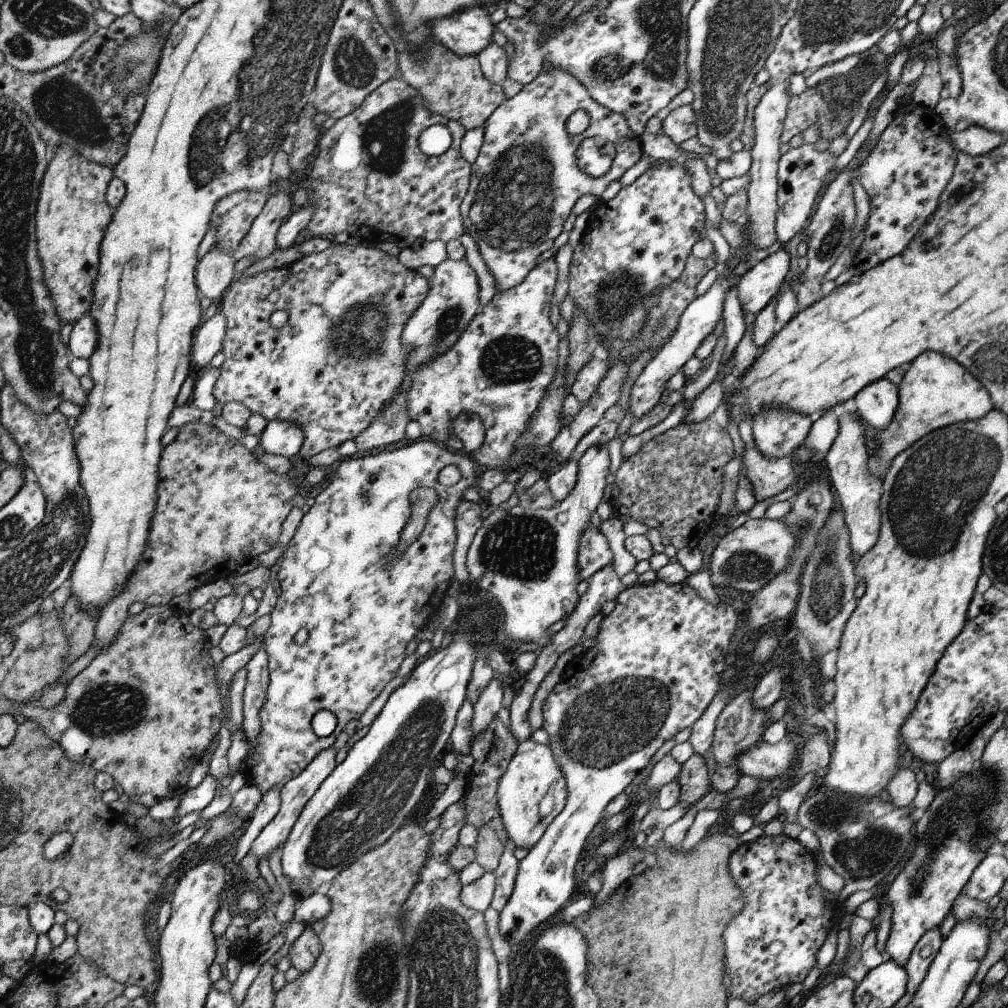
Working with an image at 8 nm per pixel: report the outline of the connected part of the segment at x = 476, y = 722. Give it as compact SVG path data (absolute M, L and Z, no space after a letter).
M495 676L482 691L474 706L474 719L472 719L474 737L477 737L492 722L502 708L502 694L505 685L506 682L502 678Z

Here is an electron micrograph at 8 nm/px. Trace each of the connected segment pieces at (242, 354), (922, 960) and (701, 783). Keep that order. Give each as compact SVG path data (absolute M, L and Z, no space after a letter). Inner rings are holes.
M337 243L330 245L324 251L311 253L309 255L295 256L291 261L282 267L276 267L250 276L240 278L232 288L228 289L224 300L219 304L219 311L226 321L225 339L221 352L224 353L224 362L220 367L217 381L213 390L214 398L218 403L225 405L229 402L242 403L252 411L252 414L260 414L268 421L288 421L296 423L304 433L304 442L300 449L302 458L312 458L318 452L328 449L338 449L338 446L346 440L354 440L358 435L366 431L377 416L399 395L402 389L402 382L405 382L407 372L408 351L402 346L402 332L407 326L411 316L422 306L427 298L428 280L418 273L418 270L409 269L400 262L399 255L390 255L378 247L363 245L346 245ZM277 310L288 313L288 322L282 328L272 328L270 317ZM378 350L384 350L378 358L372 358Z
M932 929L926 932L913 948L911 957L905 964L905 971L908 975L906 994L916 994L920 988L934 957L938 954L942 944L940 930Z
M694 753L686 762L681 764L677 781L680 785L679 800L692 804L700 801L705 795L711 780L703 756Z

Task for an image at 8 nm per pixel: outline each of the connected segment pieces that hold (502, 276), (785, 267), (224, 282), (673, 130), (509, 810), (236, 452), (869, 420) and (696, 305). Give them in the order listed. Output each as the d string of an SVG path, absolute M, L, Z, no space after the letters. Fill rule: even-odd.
M560 68L540 73L530 84L523 85L516 96L506 98L488 117L483 127L483 143L478 158L472 165L470 188L461 202L460 210L464 226L474 237L484 262L492 271L499 293L510 291L512 287L522 283L536 267L538 256L552 248L556 237L562 234L564 223L578 198L582 198L584 194L600 198L608 184L614 180L619 181L622 174L642 158L644 152L640 138L628 126L625 116L597 103L579 80ZM578 109L584 109L591 120L582 134L571 135L566 130L566 120ZM595 136L612 142L617 152L610 170L598 178L583 173L577 167L575 157L580 143L585 138Z
M778 247L756 266L748 269L737 284L743 312L758 314L775 298L790 272L790 255Z
M217 247L204 255L195 270L195 283L201 297L210 298L218 303L218 298L232 284L236 268L234 259L234 256L226 254L226 251Z
M691 104L680 105L672 109L666 118L661 120L661 131L678 146L697 136L697 118Z
M530 737L518 743L515 754L509 760L507 770L497 786L497 805L501 823L509 840L517 846L530 850L542 838L546 828L562 812L567 801L567 784L563 772L548 744ZM552 794L552 810L542 814L542 800Z
M190 423L181 426L176 439L164 447L158 492L160 508L155 508L150 539L139 567L128 579L125 589L99 614L91 642L91 647L98 651L112 644L127 620L128 607L134 602L144 602L151 607L167 605L174 596L194 591L219 578L226 579L247 560L272 550L278 542L280 526L292 510L292 498L298 488L287 474L274 474L272 469L258 461L239 439L226 436L212 424Z
M886 377L871 382L855 397L859 415L872 429L883 429L899 406L899 388Z
M718 276L718 280L710 286L706 294L694 299L682 313L672 338L647 362L646 367L632 386L628 408L634 418L640 420L660 402L666 382L686 364L687 360L694 356L702 341L712 333L716 324L722 320L725 294L730 285L729 279L720 279Z

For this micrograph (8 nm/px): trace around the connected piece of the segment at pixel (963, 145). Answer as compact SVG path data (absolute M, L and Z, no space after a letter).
M970 124L961 131L951 131L950 141L957 151L965 152L970 156L988 154L1002 144L1002 135L999 132Z

